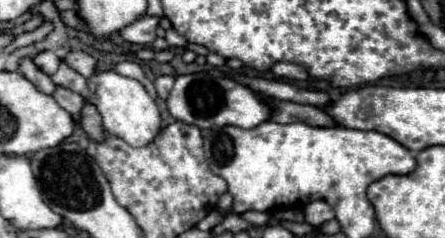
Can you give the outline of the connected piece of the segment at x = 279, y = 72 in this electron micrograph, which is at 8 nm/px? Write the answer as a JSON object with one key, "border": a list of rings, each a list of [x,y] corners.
{"border":[[[276,63],[276,65],[272,67],[272,73],[274,73],[276,77],[298,79],[298,81],[302,81],[302,79],[308,77],[306,69],[304,69],[302,65],[296,65],[296,63]]]}

